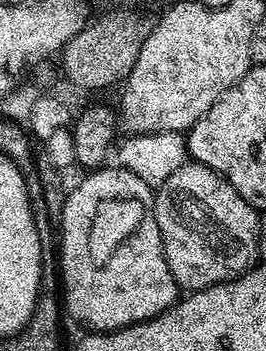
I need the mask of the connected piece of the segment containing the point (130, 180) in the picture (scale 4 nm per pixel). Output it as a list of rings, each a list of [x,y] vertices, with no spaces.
[[[103,165],[91,170],[75,187],[71,186],[66,192],[64,201],[64,213],[60,220],[60,242],[56,247],[56,254],[62,271],[62,287],[60,286],[60,299],[64,304],[64,311],[71,315],[78,323],[83,323],[86,329],[94,333],[105,333],[107,331],[119,331],[128,325],[136,325],[156,317],[160,313],[168,310],[173,303],[177,303],[180,298],[180,288],[178,282],[172,277],[172,269],[168,269],[168,261],[164,257],[162,248],[162,238],[160,237],[160,225],[156,221],[154,212],[154,191],[152,187],[136,177],[135,173],[119,165]]]

